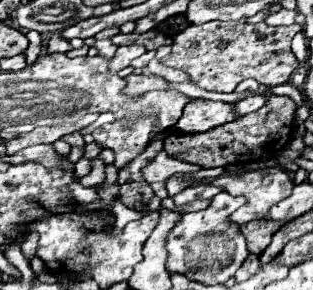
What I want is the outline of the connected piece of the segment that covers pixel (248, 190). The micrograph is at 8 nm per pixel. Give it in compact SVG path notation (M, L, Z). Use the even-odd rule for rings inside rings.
M278 166L260 168L242 174L224 174L214 178L210 184L220 186L230 196L246 198L246 204L230 216L230 220L236 224L246 224L250 220L256 220L258 216L262 218L272 204L290 196L294 188L290 176Z

